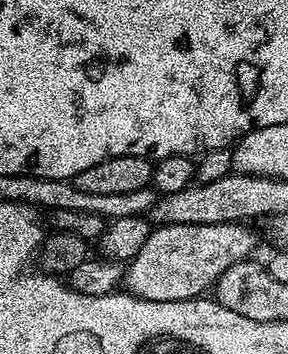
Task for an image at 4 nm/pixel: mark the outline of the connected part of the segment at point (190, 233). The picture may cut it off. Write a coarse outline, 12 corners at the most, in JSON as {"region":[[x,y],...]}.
{"region":[[241,223],[166,225],[127,264],[127,294],[203,296],[256,247]]}

